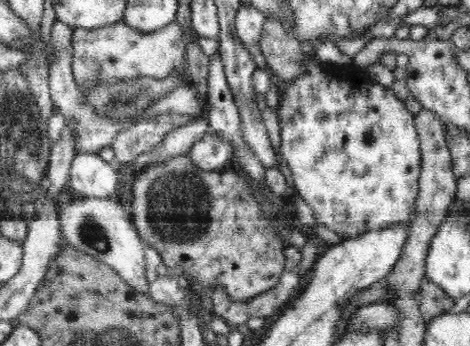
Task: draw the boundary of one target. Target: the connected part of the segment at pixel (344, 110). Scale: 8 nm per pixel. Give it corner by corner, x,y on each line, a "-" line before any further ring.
315,55
307,56
303,62
305,66
305,75
298,77
298,81
288,81
284,84
284,90
281,94
277,112
279,127
281,132
281,155
283,156
288,168
292,171
294,186
299,195
312,208
317,222
322,222
330,230
346,239
355,239
368,231
376,231
382,228
390,228
400,222
410,222
412,214
415,211
416,199
419,193
419,178
421,172
421,154
420,139
414,124
412,113
406,108
404,101
394,95
390,87
384,87
382,84
370,81
370,77
364,76
366,82
354,83
343,81
339,75
339,69
336,66
321,63

